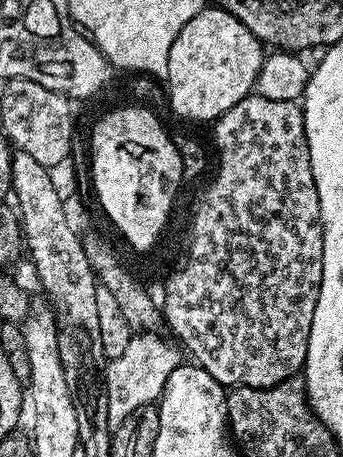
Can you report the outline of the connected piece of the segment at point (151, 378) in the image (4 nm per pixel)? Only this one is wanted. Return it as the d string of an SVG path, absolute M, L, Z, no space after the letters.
M141 332L127 342L127 350L119 358L109 360L105 365L105 385L107 386L107 414L110 429L117 429L139 410L139 406L160 401L169 375L182 363L176 343L168 344L157 332Z

